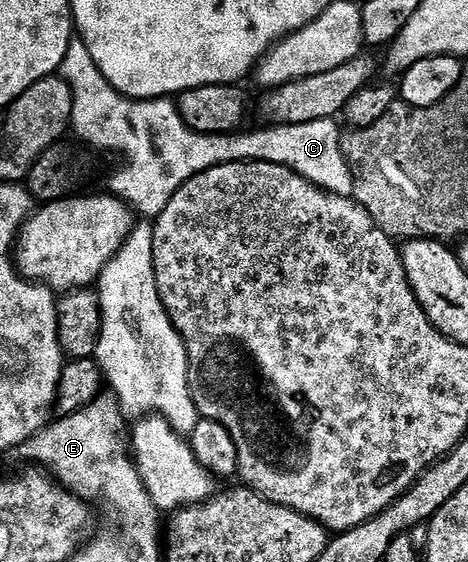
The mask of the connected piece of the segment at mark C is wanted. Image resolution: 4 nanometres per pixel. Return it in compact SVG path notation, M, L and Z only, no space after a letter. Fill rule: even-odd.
M331 119L275 125L275 130L280 134L280 148L272 148L272 156L264 156L261 161L281 164L294 170L311 184L317 184L319 188L325 188L339 196L351 197L356 190L356 178L344 157L342 131L336 123L335 119Z

